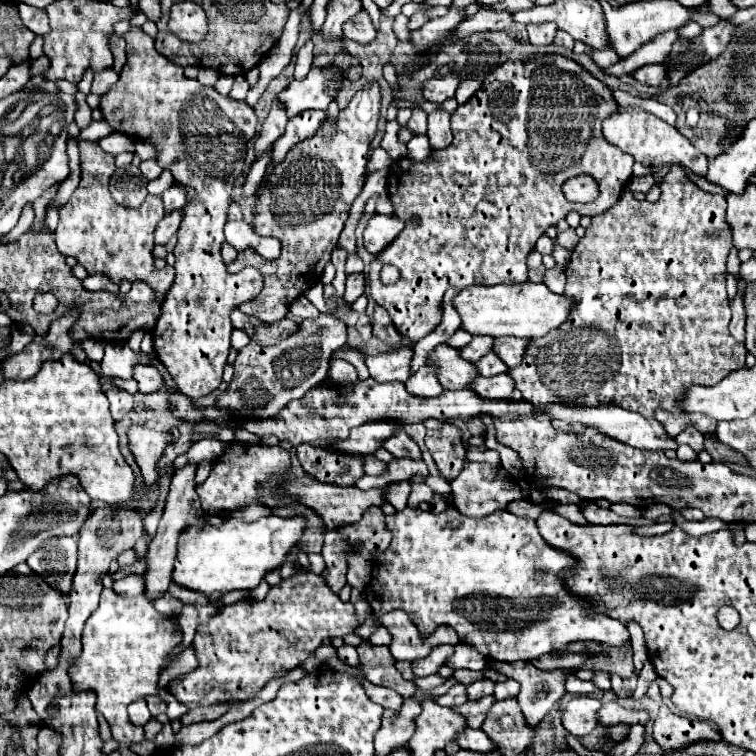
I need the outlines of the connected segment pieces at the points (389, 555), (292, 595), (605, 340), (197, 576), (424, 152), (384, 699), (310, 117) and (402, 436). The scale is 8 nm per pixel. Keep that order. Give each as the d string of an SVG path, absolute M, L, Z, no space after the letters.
M405 507L403 511L397 511L395 515L389 515L385 517L385 525L387 529L393 533L393 539L391 539L391 545L387 547L387 551L375 559L375 567L371 571L371 581L369 585L365 587L365 595L367 595L367 601L375 613L375 617L383 615L383 613L389 613L389 611L395 611L395 609L403 609L407 611L409 615L413 615L413 625L419 629L419 635L423 639L427 639L437 627L445 625L445 627L453 627L461 639L461 643L465 645L471 645L475 647L481 655L489 657L489 659L497 659L497 661L531 661L535 657L541 657L545 653L553 653L553 651L563 651L563 647L567 647L569 643L575 643L575 641L585 641L585 639L591 639L591 641L599 641L599 643L605 643L605 645L611 645L611 647L623 647L627 641L629 641L629 631L623 623L607 617L607 615L595 615L595 613L585 613L585 609L589 609L591 605L583 599L577 599L573 597L571 593L567 593L567 589L563 587L563 583L559 581L557 573L559 569L563 567L569 567L569 565L575 565L573 557L567 557L567 553L559 553L559 549L551 549L543 537L539 535L537 531L537 525L533 519L529 517L517 517L513 513L509 513L507 509L501 509L501 511L495 511L487 517L465 517L461 515L455 507L447 507L443 513L439 515L433 515L429 511L421 511L421 509L411 509L411 507Z
M305 571L295 573L289 579L281 581L279 585L271 587L269 595L263 601L255 601L255 599L237 601L235 605L223 607L223 613L217 611L205 625L199 625L193 639L193 649L199 665L195 671L171 679L171 693L189 709L217 705L217 703L239 705L245 699L253 697L269 679L273 679L275 673L283 669L289 671L301 665L307 657L313 655L313 651L323 643L323 639L343 637L347 633L353 633L357 625L359 623L353 605L343 603L335 593L331 593L331 589L327 589L321 575L305 573Z
M671 165L671 171L665 175L661 183L661 199L657 203L637 201L627 189L627 193L623 193L623 197L619 199L619 205L613 205L611 209L607 209L607 213L601 213L599 217L593 217L591 227L587 229L579 245L573 249L573 257L565 269L567 285L565 285L563 295L571 299L575 307L571 309L567 321L559 325L559 329L539 339L531 339L527 343L527 349L519 367L507 369L507 375L513 379L515 389L521 391L523 399L531 401L533 405L551 405L551 403L561 403L567 407L617 405L627 411L641 413L643 417L653 417L653 411L657 405L667 411L675 411L675 401L679 399L677 395L681 395L683 389L687 389L687 385L715 385L721 379L725 379L729 373L741 369L745 365L747 349L743 343L735 341L729 333L731 309L729 309L729 299L725 291L725 259L731 249L731 231L727 229L727 223L725 223L725 207L727 203L723 195L713 195L699 189L695 183L691 183L685 177L685 171L679 165Z
M203 515L195 525L187 527L179 535L179 551L177 551L175 569L173 569L173 583L181 585L185 589L191 589L191 591L199 591L207 597L227 593L227 591L235 591L235 589L251 591L261 583L265 573L283 565L289 551L299 545L303 531L305 531L305 519L303 517L283 519L283 517L269 515L269 517L263 517L259 521L247 523L247 521L231 519L231 517L221 519L219 515Z
M415 135L409 143L407 143L407 159L413 161L413 163L419 163L419 161L425 161L431 153L431 145L427 141L425 135Z
M361 681L361 683L363 683L363 689L365 689L367 697L373 703L377 703L385 709L393 709L393 711L397 711L401 707L403 699L399 699L399 693L395 693L393 689L379 689L377 685L371 685L369 681Z
M307 111L307 113L299 115L299 117L293 117L287 123L287 131L279 137L279 141L275 141L269 165L279 165L285 159L287 151L295 143L299 143L299 141L303 141L307 137L313 137L323 121L325 121L325 111Z
M397 429L385 443L383 447L393 455L393 457L411 457L411 459L419 459L421 451L417 447L417 443L405 433L405 429Z

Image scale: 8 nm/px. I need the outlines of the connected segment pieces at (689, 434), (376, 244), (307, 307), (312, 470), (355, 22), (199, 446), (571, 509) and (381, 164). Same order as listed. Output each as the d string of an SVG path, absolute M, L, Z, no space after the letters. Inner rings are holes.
M687 427L681 435L677 435L675 437L679 443L685 443L685 445L689 445L695 453L701 453L701 451L705 451L705 445L703 445L703 435L695 429L695 427Z
M373 215L365 227L365 249L381 253L385 251L395 237L403 231L403 221L397 217L387 217L387 215Z
M299 297L289 306L289 311L295 309L294 313L304 319L313 318L316 319L321 314L320 311L306 298Z
M299 445L297 459L305 473L321 483L349 487L357 479L363 477L363 465L359 457L347 457L341 453L333 453L333 449ZM347 465L351 465L351 473L347 473Z
M361 9L351 21L347 21L343 25L343 33L345 33L347 39L357 41L361 45L369 45L377 35L377 31L373 29L373 23L371 23L371 19L369 19L365 9Z
M203 439L203 441L195 443L187 453L179 455L179 457L175 459L175 467L179 469L179 467L183 467L183 465L189 463L189 461L201 463L201 461L205 461L205 459L207 459L207 461L217 459L217 457L227 449L227 445L229 445L229 443L225 443L225 441L221 441L221 439Z
M557 505L553 511L559 513L561 517L565 517L567 521L575 523L575 525L587 525L587 521L585 521L585 517L577 505Z
M377 147L377 149L373 151L373 157L371 157L371 161L369 161L367 169L369 169L369 171L389 169L389 167L391 167L391 163L393 163L393 159L391 159L391 157L381 149L381 147Z

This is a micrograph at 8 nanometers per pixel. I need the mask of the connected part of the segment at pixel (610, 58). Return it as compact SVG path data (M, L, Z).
M589 49L589 55L599 67L609 67L617 61L617 57L615 57L615 53L611 53L611 49Z

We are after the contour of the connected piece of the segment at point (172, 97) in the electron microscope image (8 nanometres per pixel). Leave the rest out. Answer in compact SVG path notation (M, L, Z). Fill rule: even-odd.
M139 27L125 33L127 41L127 63L119 75L119 81L101 99L103 119L117 131L133 139L149 141L157 147L157 161L163 169L171 169L177 183L195 189L195 199L187 201L183 207L183 221L177 231L177 245L173 249L175 261L175 283L171 285L167 299L161 305L159 321L153 329L153 343L159 361L175 377L175 383L183 395L205 397L221 385L221 375L229 355L231 319L229 313L243 301L251 301L263 287L263 277L257 269L245 267L243 271L231 275L221 259L221 245L225 243L223 227L227 221L227 207L231 203L231 191L235 179L243 171L245 163L245 143L255 135L257 117L253 109L245 109L245 101L233 101L231 97L219 95L213 87L201 87L183 75L183 67L169 61L155 49L153 39Z

